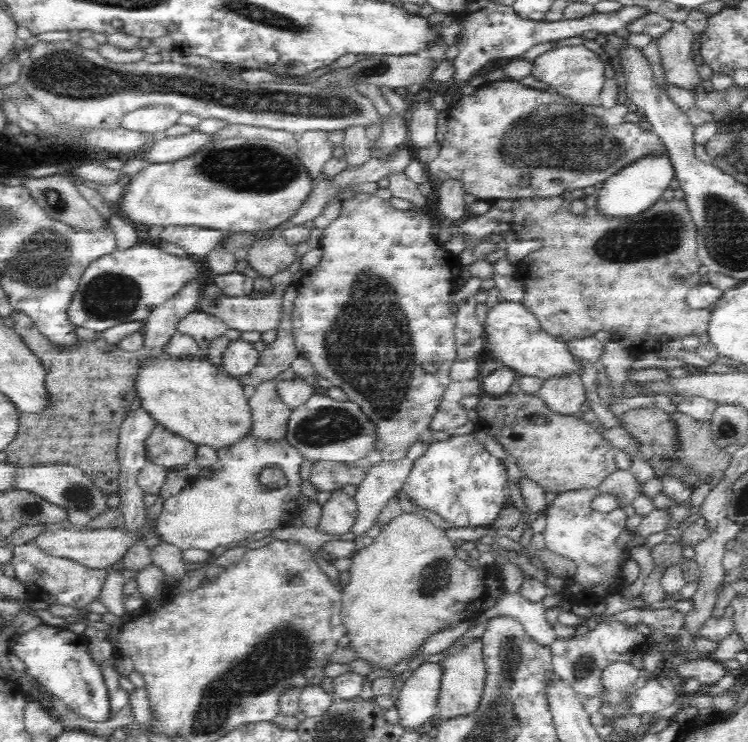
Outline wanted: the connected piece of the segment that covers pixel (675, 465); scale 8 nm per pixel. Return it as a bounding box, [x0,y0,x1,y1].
[649,411,730,488]

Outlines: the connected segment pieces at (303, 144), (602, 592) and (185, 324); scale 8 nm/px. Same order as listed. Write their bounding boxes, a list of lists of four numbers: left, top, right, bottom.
[[295,130,332,179],[542,470,643,611],[176,310,228,350]]

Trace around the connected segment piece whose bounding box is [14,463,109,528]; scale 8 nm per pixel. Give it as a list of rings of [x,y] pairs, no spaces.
[[[67,463],[40,464],[40,466],[20,466],[15,468],[14,489],[36,494],[56,506],[66,509],[69,526],[84,528],[101,512],[107,509],[108,498],[100,491],[80,467],[69,466]]]

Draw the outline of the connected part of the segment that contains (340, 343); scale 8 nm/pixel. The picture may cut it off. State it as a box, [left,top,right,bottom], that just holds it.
[291,192,463,462]

